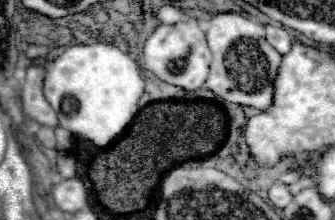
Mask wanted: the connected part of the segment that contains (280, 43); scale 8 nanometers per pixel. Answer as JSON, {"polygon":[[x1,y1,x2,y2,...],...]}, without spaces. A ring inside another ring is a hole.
{"polygon":[[268,24,266,26,266,40,280,52,280,54,288,54,288,50,292,48,292,42,296,40,294,34,284,28,284,26,274,26,274,24]]}

